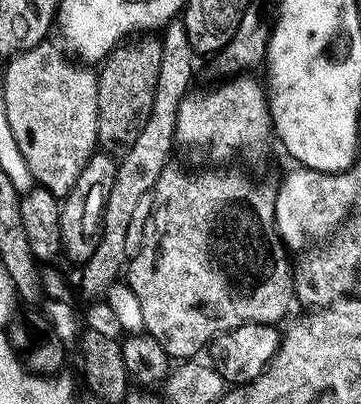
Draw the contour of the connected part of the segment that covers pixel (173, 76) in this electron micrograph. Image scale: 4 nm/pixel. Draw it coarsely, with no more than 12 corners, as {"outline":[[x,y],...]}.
{"outline":[[182,21],[162,27],[151,113],[106,187],[83,286],[106,295],[128,261],[143,197],[175,139],[197,52]]}

